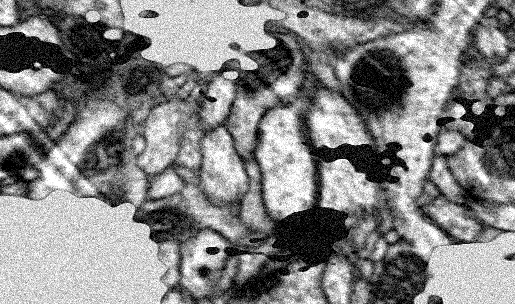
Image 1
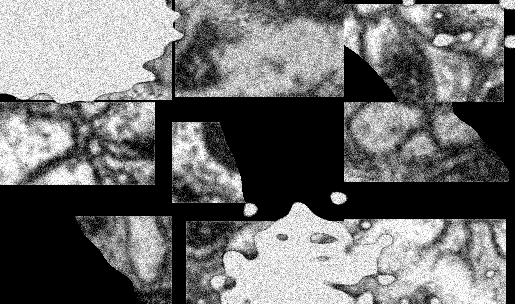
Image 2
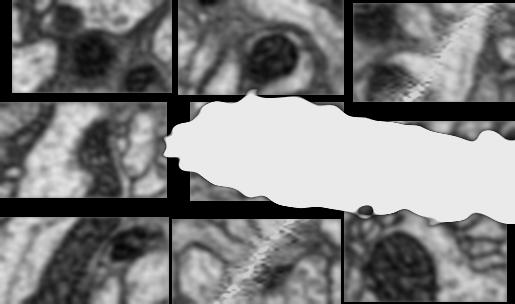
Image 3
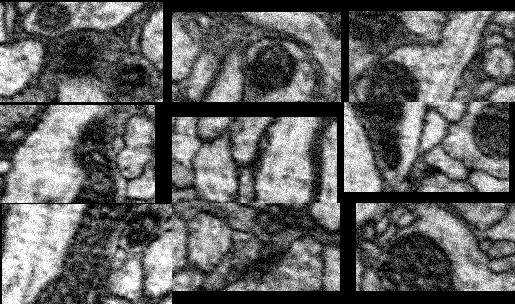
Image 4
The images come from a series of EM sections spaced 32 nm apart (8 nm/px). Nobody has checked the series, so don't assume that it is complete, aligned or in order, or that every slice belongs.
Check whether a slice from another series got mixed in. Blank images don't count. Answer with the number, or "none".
none

